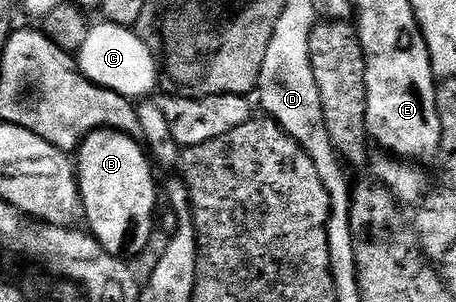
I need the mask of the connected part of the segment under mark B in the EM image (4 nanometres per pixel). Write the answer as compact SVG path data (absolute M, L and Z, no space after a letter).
M108 128L88 134L76 151L77 188L81 191L83 218L89 221L87 229L97 242L103 244L103 248L107 248L107 252L111 252L116 258L132 259L132 254L143 253L153 238L153 213L157 210L159 186L157 190L152 165L154 166L154 163L146 147L134 135L120 134L118 130Z

